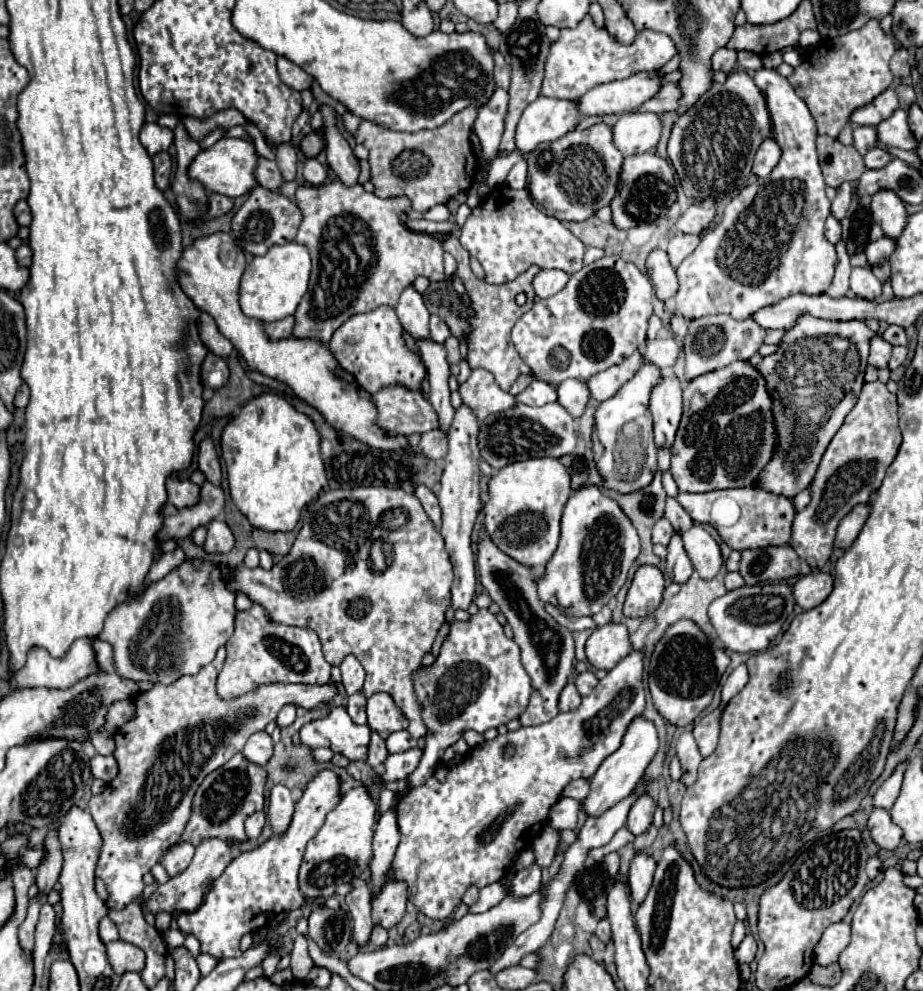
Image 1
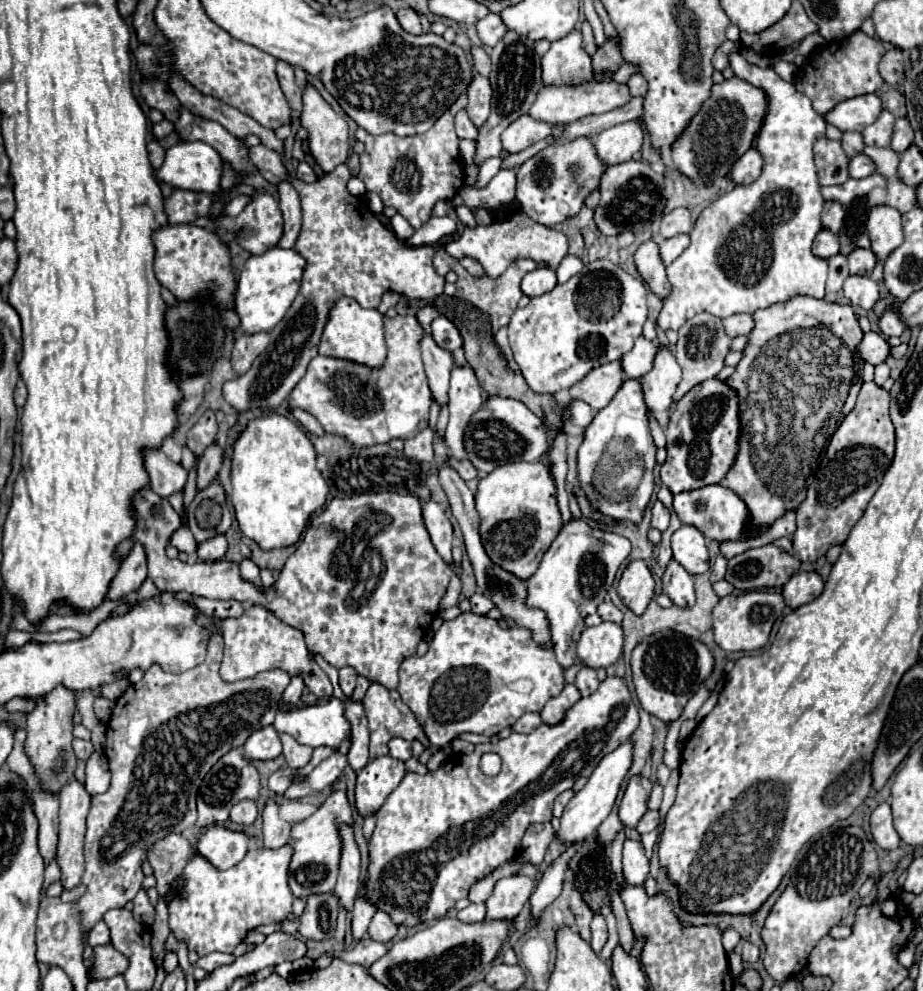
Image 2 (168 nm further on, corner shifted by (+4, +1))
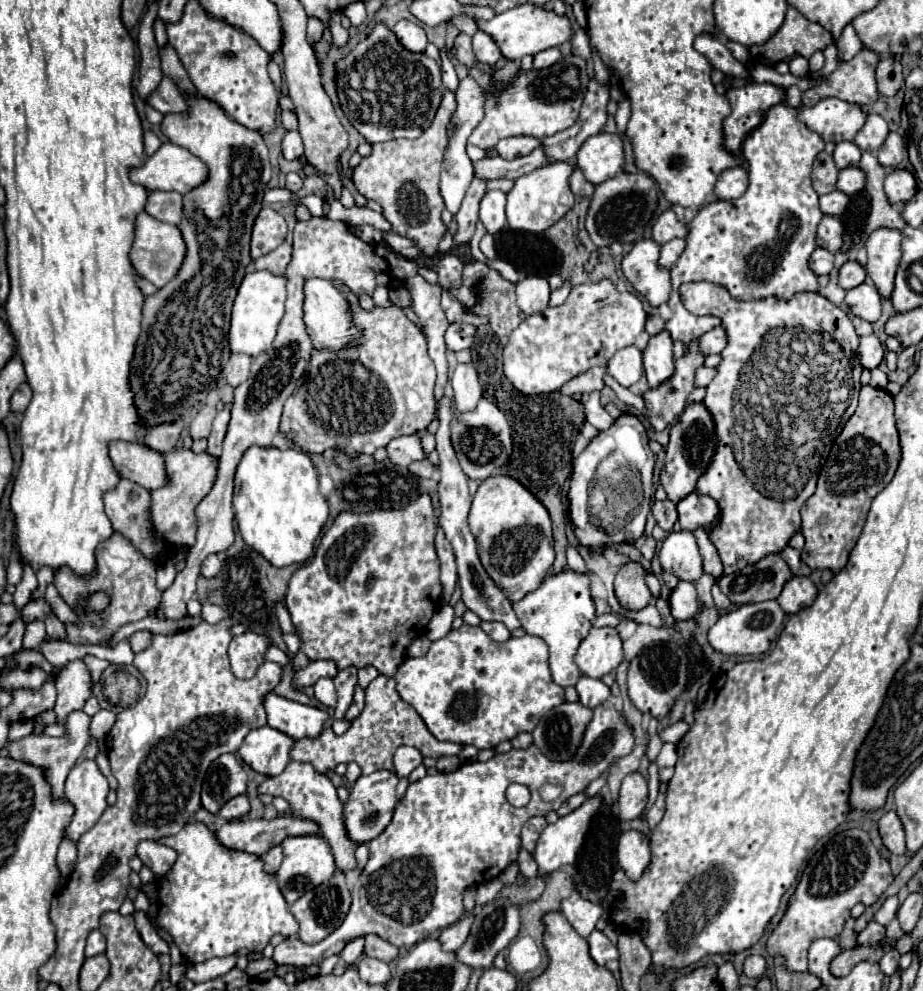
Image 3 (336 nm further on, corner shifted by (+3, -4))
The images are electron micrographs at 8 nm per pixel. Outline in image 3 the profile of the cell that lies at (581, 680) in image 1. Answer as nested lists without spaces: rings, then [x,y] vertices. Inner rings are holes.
[[[581,676],[575,688],[579,692],[579,702],[587,708],[595,708],[611,696],[609,686],[605,686],[601,680],[595,680],[595,678],[589,678],[589,676]]]

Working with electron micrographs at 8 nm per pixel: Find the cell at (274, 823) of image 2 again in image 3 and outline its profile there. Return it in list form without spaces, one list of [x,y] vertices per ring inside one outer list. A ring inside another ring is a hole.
[[[273,846],[273,848],[271,848],[271,850],[269,850],[265,856],[263,856],[263,862],[265,862],[263,870],[265,870],[267,874],[277,874],[281,860],[283,860],[283,854],[281,854],[281,846]]]

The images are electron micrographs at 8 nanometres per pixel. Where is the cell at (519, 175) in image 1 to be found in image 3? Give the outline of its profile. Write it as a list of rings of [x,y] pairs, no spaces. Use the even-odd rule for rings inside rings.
[[[491,190],[483,196],[479,220],[485,224],[489,234],[497,234],[505,228],[505,194],[503,192]]]

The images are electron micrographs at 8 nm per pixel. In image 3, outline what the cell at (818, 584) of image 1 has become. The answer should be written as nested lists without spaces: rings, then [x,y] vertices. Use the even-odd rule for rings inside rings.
[[[793,576],[783,586],[781,596],[777,598],[779,606],[785,610],[785,614],[795,614],[805,606],[811,606],[817,598],[817,588],[807,576]]]

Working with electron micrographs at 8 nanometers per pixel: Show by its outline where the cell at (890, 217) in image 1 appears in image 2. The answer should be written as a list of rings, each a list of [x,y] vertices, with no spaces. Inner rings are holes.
[[[878,205],[870,211],[866,221],[866,233],[872,241],[872,251],[878,261],[884,261],[894,247],[902,245],[902,215],[890,205]]]

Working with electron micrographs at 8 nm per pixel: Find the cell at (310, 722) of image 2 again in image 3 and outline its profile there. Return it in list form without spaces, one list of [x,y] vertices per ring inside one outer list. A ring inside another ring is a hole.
[[[273,692],[263,696],[263,708],[267,712],[267,724],[289,734],[295,740],[305,736],[319,736],[323,730],[323,722],[329,718],[325,710],[287,700]]]

